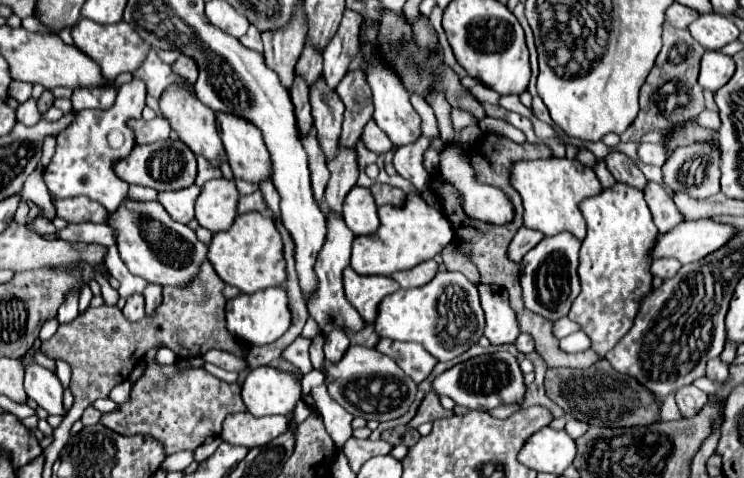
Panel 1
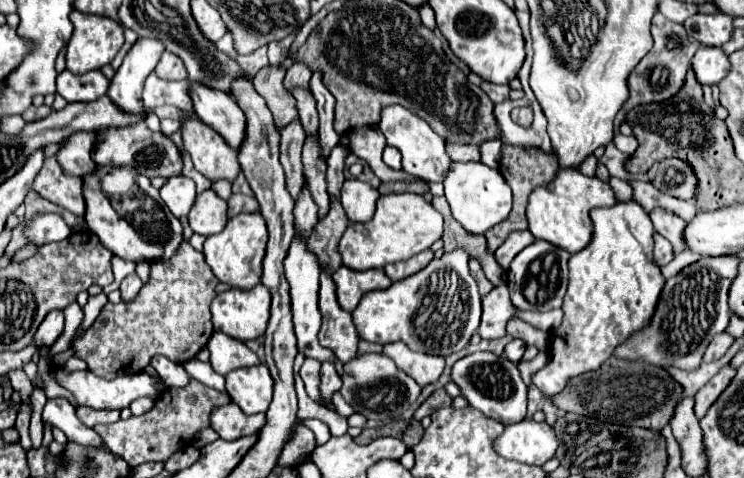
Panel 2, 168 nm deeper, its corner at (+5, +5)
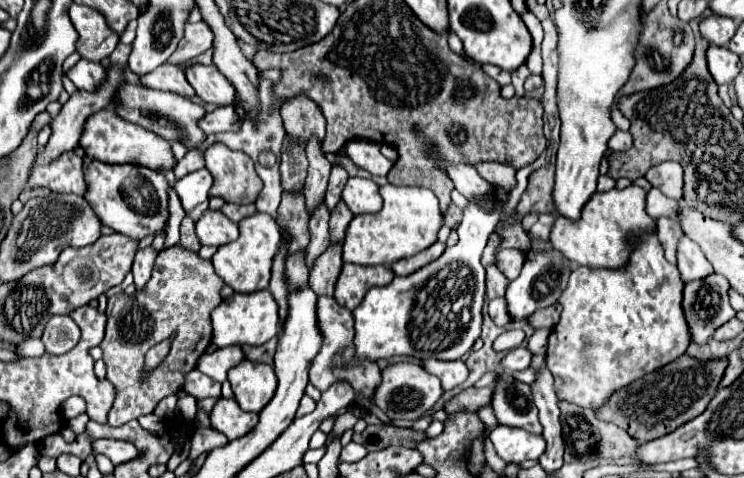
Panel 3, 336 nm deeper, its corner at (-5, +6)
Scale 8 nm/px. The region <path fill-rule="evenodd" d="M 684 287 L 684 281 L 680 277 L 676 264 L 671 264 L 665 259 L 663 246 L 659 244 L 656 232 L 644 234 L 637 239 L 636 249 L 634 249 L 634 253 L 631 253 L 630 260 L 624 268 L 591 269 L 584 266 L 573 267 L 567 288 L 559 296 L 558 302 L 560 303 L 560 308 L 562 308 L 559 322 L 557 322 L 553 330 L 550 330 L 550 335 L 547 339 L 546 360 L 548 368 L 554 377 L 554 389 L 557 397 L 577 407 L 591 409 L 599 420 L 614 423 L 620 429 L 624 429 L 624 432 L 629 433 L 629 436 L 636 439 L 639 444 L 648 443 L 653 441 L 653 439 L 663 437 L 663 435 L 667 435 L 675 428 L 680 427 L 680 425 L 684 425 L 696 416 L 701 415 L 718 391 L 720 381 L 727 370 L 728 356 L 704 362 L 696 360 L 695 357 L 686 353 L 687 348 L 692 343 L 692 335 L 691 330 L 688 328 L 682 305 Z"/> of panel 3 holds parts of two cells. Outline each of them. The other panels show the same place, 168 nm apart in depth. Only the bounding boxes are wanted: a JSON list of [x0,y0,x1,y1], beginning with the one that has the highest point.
[[546,232,692,412],[595,353,728,444]]

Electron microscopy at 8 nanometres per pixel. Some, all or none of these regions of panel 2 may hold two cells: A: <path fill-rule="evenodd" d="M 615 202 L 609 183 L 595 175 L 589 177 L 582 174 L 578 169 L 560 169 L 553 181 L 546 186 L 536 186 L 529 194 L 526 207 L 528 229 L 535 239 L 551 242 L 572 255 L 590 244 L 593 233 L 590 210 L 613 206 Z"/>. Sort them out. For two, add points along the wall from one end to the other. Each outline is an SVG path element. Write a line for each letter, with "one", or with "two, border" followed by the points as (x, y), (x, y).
A: one

